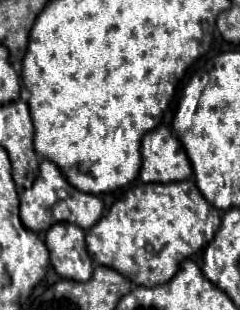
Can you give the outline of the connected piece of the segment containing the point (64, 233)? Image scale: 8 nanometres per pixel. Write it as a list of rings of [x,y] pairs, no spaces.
[[[58,223],[46,231],[46,247],[54,271],[72,281],[88,281],[92,277],[92,259],[86,253],[84,231],[78,225]]]

